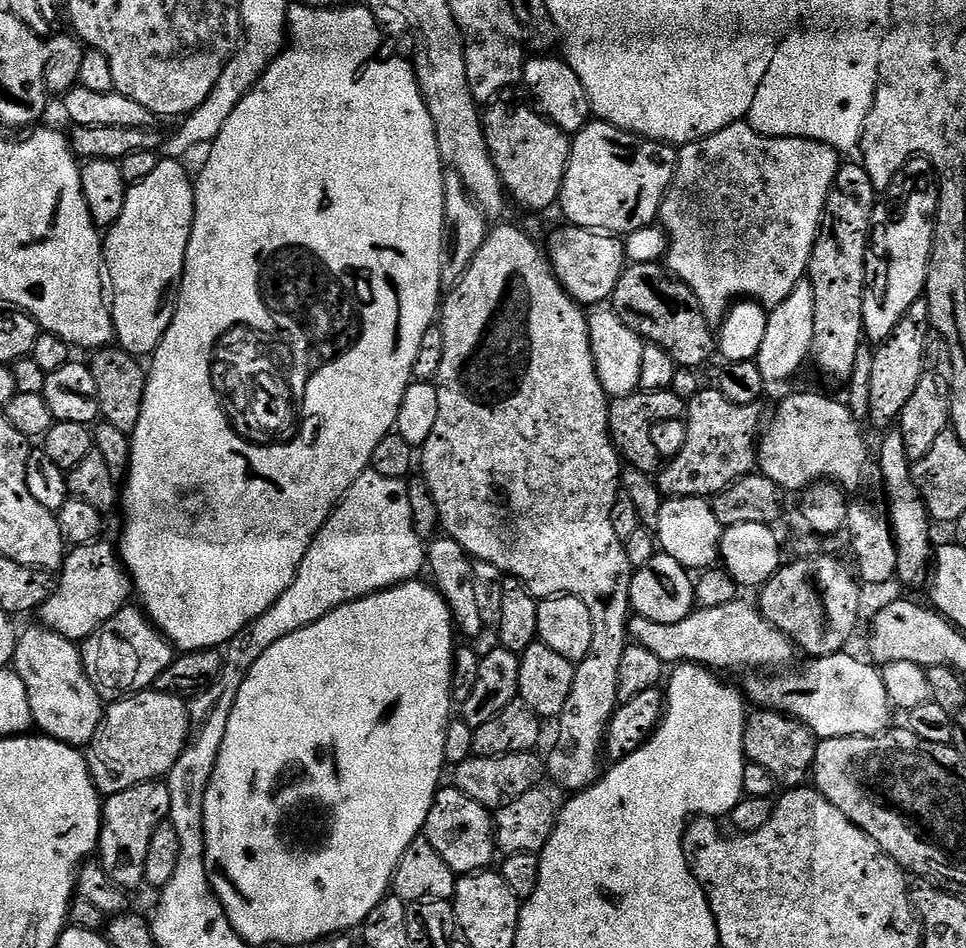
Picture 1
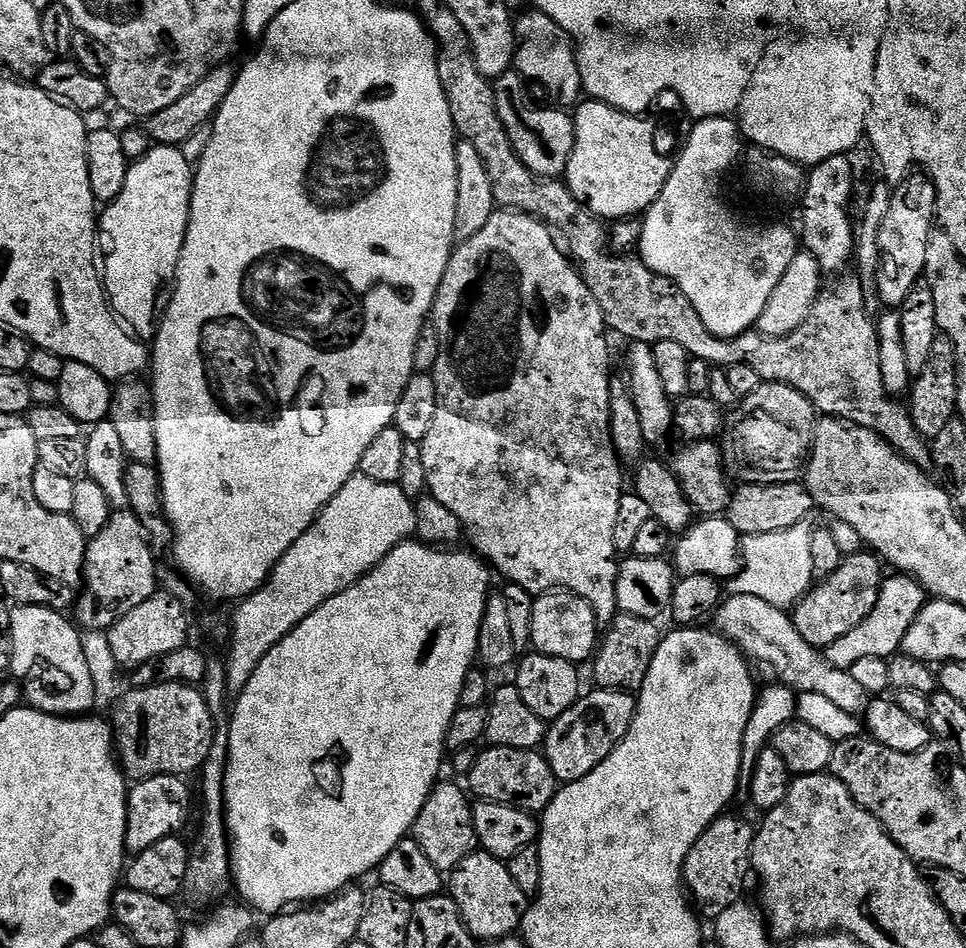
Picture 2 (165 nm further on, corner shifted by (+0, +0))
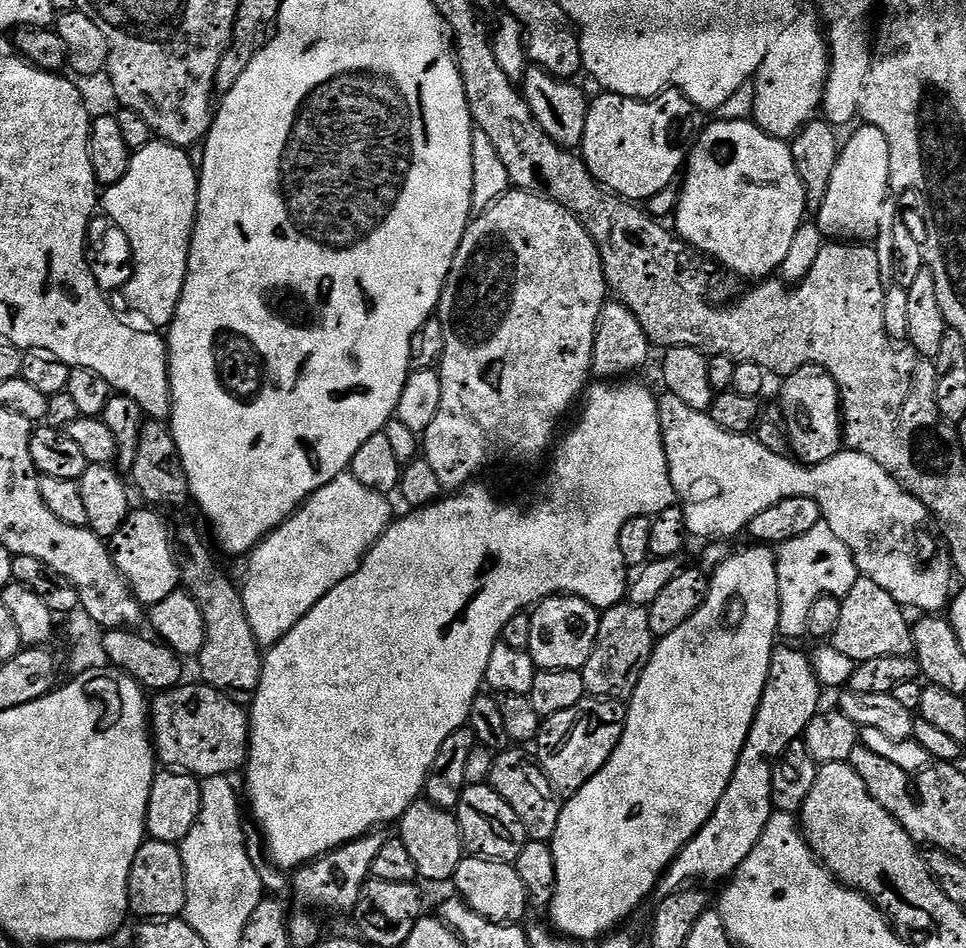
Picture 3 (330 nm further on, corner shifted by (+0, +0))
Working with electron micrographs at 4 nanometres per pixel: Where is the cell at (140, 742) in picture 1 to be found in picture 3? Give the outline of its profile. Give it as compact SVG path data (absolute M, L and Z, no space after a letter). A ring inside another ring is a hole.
M188 683L159 693L151 701L150 731L157 761L165 769L191 772L197 778L241 771L248 759L249 713L209 684Z

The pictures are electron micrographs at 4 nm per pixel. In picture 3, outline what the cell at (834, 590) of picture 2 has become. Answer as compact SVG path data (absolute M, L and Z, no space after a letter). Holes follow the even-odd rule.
M858 578L850 594L840 600L838 626L830 638L831 647L857 662L883 656L907 656L912 652L912 629L910 620L904 616L907 616L905 609L882 586Z

